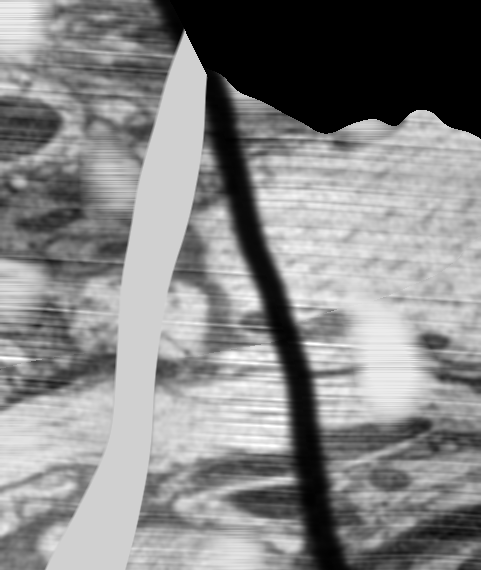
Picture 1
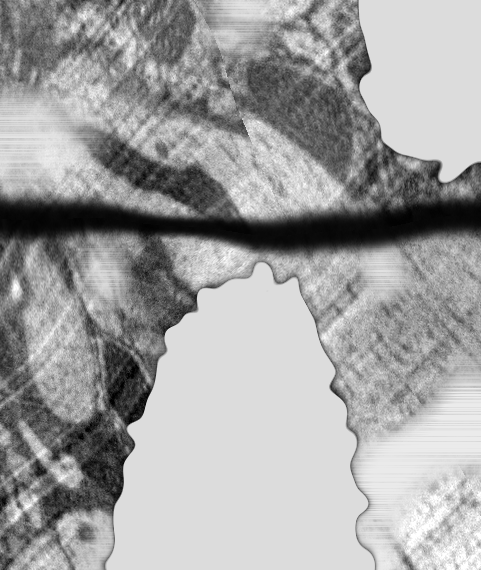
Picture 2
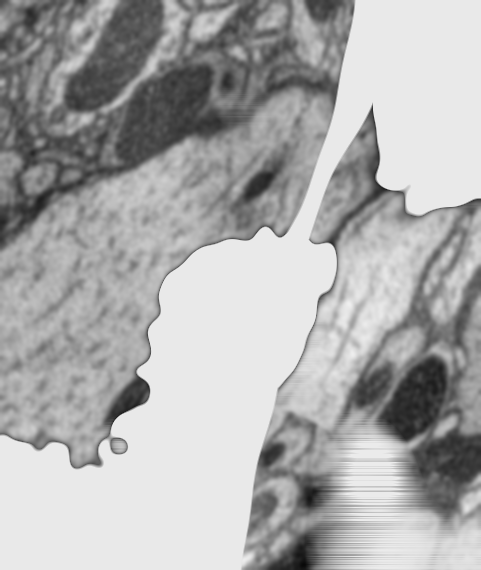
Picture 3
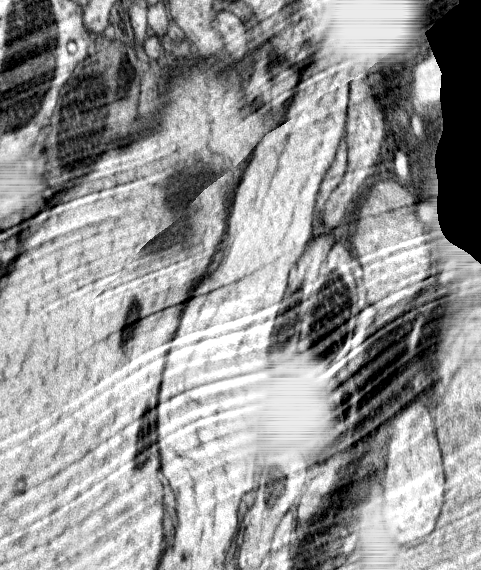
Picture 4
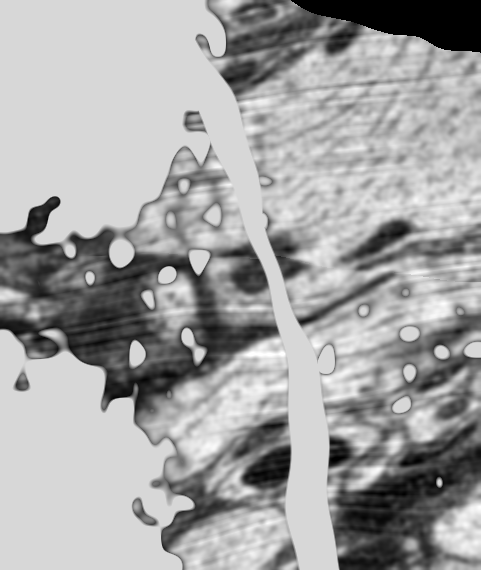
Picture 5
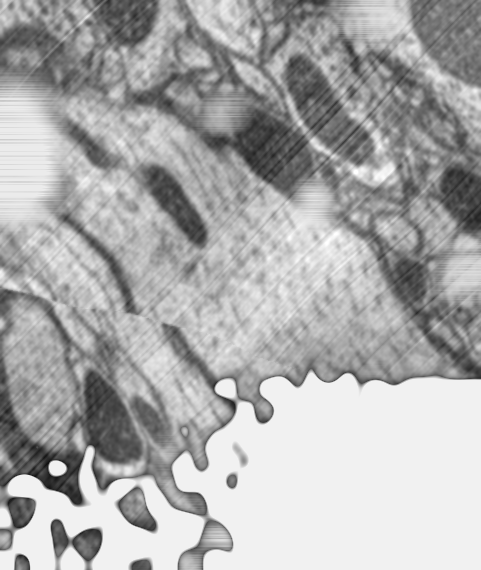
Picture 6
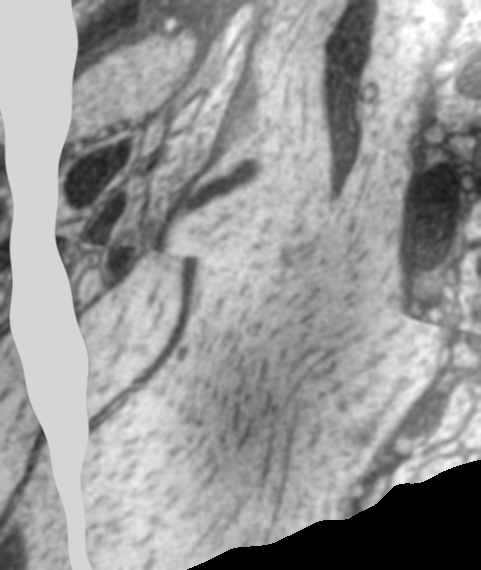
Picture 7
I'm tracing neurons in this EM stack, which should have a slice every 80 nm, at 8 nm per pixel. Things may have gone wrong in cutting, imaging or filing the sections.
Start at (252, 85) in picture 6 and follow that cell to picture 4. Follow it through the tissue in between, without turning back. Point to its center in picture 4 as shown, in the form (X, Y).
(95, 18)

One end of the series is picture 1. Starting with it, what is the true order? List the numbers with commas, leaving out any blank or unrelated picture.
1, 5, 4, 3, 6, 2, 7

